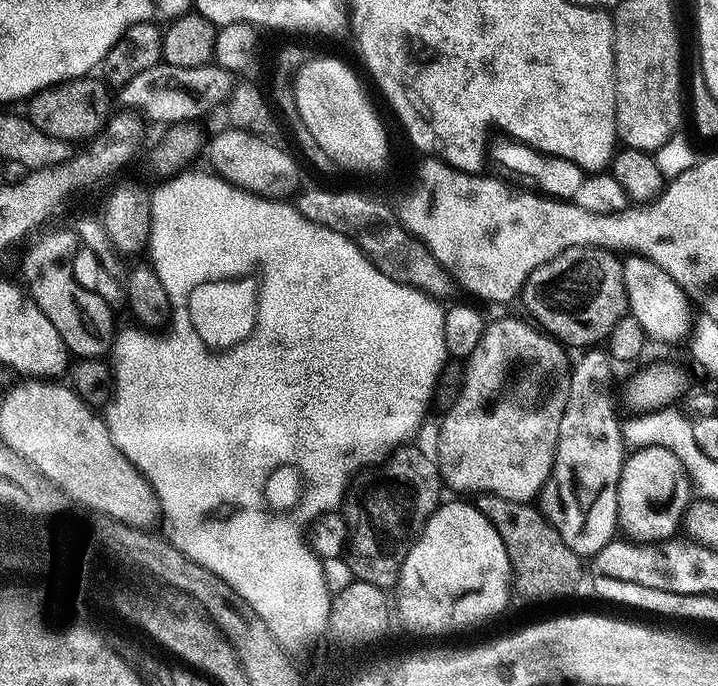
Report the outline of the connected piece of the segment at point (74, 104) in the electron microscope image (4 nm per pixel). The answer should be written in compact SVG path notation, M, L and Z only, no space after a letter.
M96 78L67 80L37 92L26 104L28 107L26 115L30 123L38 126L38 130L63 140L79 142L79 140L86 140L89 137L90 140L95 137L110 119L107 92L109 89L99 79L98 81L92 79Z

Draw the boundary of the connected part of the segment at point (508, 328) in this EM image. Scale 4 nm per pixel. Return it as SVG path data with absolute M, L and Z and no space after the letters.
M516 316L489 319L478 350L474 350L464 364L462 394L445 411L448 413L440 424L440 437L434 451L443 483L456 491L453 493L489 492L514 502L532 502L543 492L544 483L550 478L560 423L570 394L573 361L568 360L565 345L535 323L524 320Z

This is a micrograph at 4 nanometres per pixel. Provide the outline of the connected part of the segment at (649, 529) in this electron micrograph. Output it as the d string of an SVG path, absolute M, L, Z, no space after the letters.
M644 447L633 453L627 455L619 478L617 523L629 539L639 543L671 539L692 504L691 475L681 459L666 447Z

